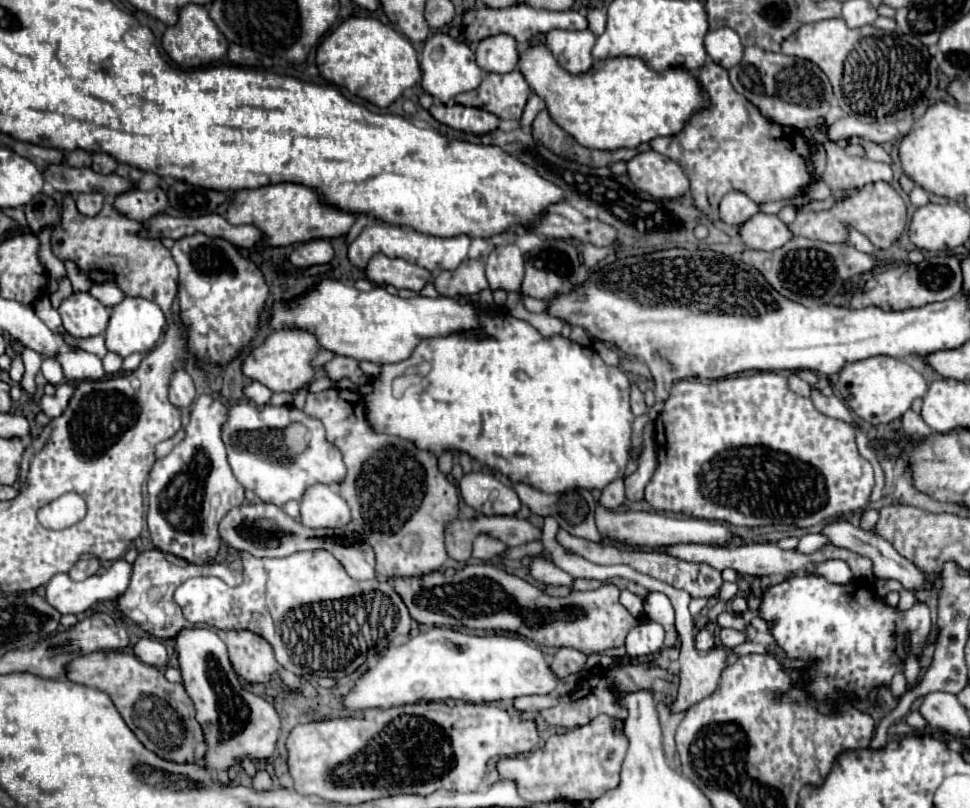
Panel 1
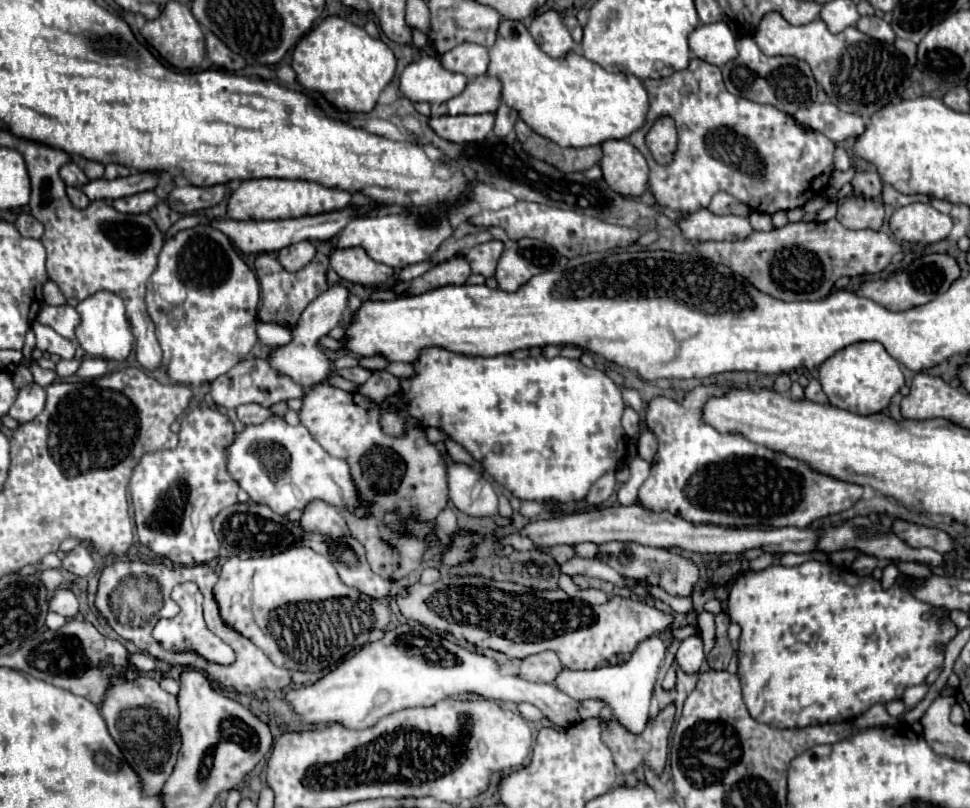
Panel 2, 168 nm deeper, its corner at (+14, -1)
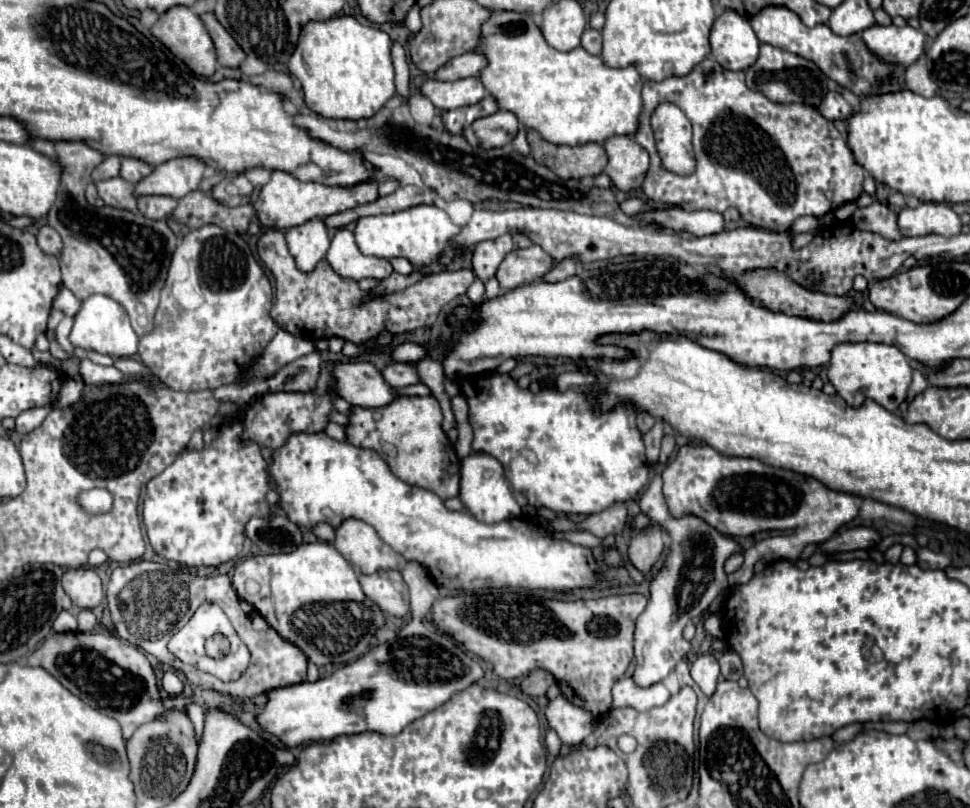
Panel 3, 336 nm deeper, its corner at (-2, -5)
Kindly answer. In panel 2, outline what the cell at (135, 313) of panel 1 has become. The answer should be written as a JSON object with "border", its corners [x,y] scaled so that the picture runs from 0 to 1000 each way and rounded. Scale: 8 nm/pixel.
{"border":[[[99,361],[91,369],[87,369],[80,379],[78,379],[80,389],[82,389],[82,401],[78,403],[78,421],[80,426],[87,431],[87,436],[91,436],[97,443],[111,443],[111,446],[130,446],[138,418],[130,396],[130,384],[128,384],[128,374],[124,366],[115,364],[115,361]]]}

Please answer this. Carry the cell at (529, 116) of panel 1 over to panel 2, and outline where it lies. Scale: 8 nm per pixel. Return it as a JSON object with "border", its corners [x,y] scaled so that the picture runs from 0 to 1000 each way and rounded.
{"border":[[[518,129],[513,136],[511,136],[511,153],[509,153],[509,166],[520,171],[522,166],[526,166],[530,161],[530,151],[534,149],[534,141],[532,136],[524,134],[522,129]]]}

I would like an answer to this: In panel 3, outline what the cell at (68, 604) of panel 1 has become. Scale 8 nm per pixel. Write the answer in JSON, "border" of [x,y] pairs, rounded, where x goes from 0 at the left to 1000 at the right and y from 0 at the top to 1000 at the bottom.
{"border":[[[82,755],[80,757],[80,780],[85,782],[95,782],[97,775],[99,775],[99,762],[95,755]]]}

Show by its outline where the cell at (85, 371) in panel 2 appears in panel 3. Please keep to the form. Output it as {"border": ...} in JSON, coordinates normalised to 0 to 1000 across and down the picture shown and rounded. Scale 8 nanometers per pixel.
{"border":[[[82,463],[72,465],[72,468],[64,475],[64,483],[62,483],[60,495],[58,495],[56,502],[60,502],[60,505],[68,505],[68,502],[74,502],[74,500],[81,498],[87,480],[89,480],[89,475],[87,475],[87,470],[85,470]]]}

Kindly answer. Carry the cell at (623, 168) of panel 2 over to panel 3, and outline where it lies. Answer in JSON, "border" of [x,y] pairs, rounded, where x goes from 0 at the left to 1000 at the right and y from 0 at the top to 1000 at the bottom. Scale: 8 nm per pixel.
{"border":[[[631,168],[623,181],[627,191],[623,213],[631,220],[635,233],[641,238],[660,233],[670,210],[668,188],[656,178],[652,168]]]}

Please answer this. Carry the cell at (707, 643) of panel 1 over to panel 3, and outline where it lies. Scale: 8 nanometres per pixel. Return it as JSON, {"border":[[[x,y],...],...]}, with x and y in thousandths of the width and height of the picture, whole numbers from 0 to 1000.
{"border":[[[722,809],[715,819],[713,819],[713,839],[715,844],[722,849],[722,854],[728,861],[734,861],[738,854],[738,844],[742,837],[742,824],[740,817],[734,809]]]}

